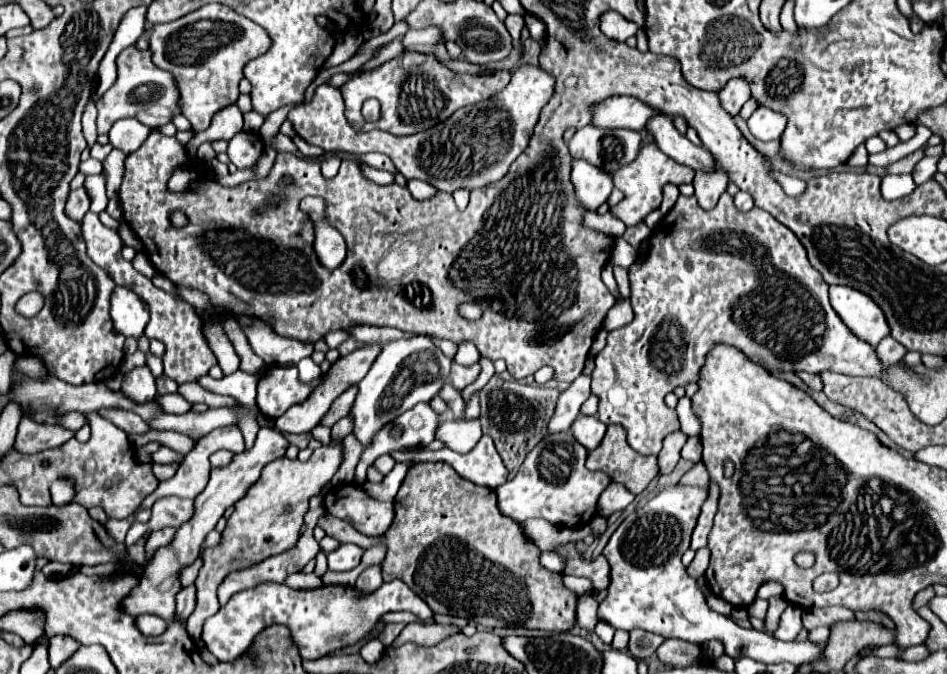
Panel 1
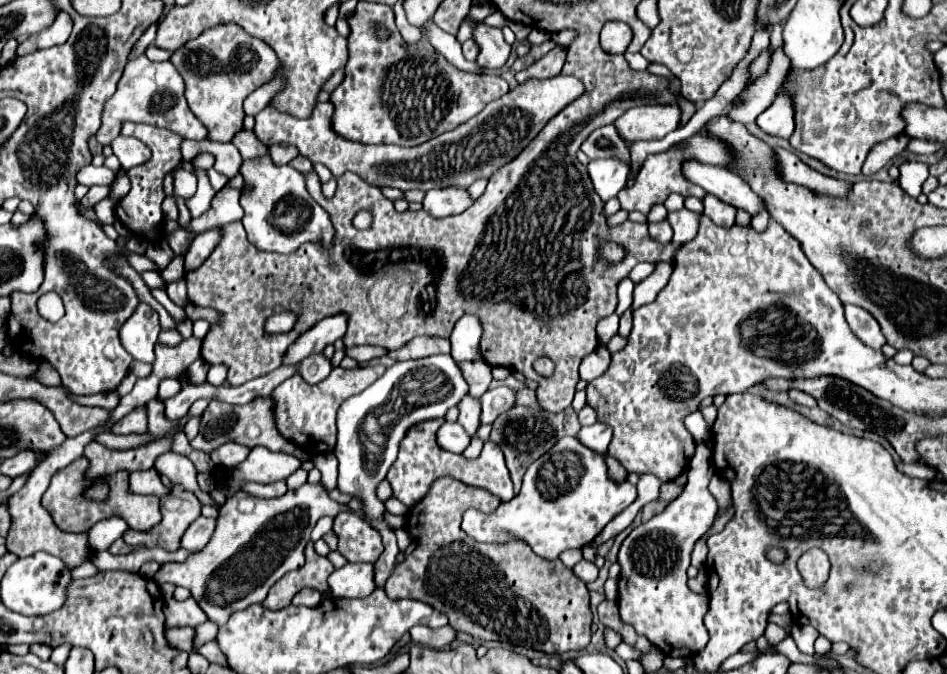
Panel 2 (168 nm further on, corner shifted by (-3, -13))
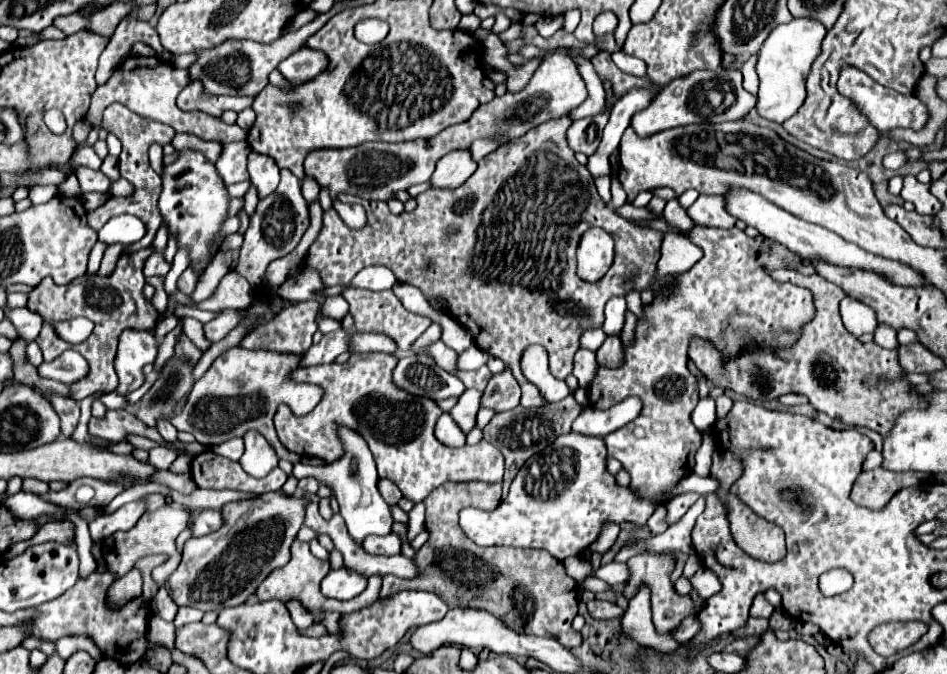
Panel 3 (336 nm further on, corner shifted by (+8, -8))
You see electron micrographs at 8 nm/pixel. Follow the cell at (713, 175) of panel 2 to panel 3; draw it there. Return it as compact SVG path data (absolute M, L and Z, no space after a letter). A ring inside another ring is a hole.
M733 188L727 194L723 194L723 198L725 198L729 214L733 214L737 220L743 220L747 226L757 228L763 236L767 236L771 240L777 240L783 246L787 246L789 250L797 252L805 262L811 260L811 258L823 258L823 260L827 260L831 264L837 264L837 266L855 266L855 268L863 268L863 270L873 270L873 272L879 272L885 278L889 278L893 284L901 284L901 286L921 286L921 284L927 282L921 274L917 274L909 266L905 266L901 262L881 258L881 256L875 256L875 254L869 254L869 252L861 250L859 246L841 240L837 234L825 230L823 226L817 226L817 224L805 222L801 218L795 218L793 214L789 214L783 208L769 202L767 198L761 198L761 194L753 194L751 190Z

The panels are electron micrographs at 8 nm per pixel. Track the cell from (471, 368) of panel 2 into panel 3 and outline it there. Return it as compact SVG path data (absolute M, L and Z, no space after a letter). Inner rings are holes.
M441 340L435 342L435 344L431 344L425 352L431 354L431 356L435 358L435 362L437 362L443 370L447 370L449 374L459 374L459 370L457 370L457 352L451 350L451 348L447 348Z

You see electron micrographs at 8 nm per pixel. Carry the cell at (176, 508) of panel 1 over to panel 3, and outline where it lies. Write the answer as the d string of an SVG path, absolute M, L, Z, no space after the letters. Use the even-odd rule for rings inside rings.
M203 510L201 514L197 514L197 518L193 520L193 526L189 526L193 536L205 536L211 534L215 530L221 528L221 512L217 510Z

